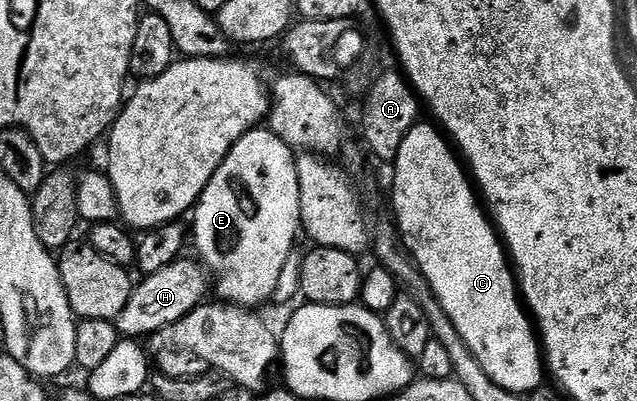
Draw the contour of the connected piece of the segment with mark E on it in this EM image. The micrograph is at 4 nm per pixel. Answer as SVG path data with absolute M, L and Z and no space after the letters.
M258 126L253 131L248 132L243 138L239 138L239 142L235 142L235 146L227 154L225 161L219 166L219 170L215 170L215 174L211 178L211 182L207 182L207 186L203 190L203 194L195 207L192 209L193 216L193 232L191 228L191 244L197 247L196 255L199 257L200 263L217 279L217 292L222 301L230 304L238 305L242 308L250 310L256 309L256 304L272 301L275 294L275 286L279 282L279 274L283 274L283 266L287 266L289 257L294 255L295 248L293 243L297 240L297 232L302 231L301 226L301 207L299 206L299 174L297 173L297 156L294 149L288 148L287 145L278 138L274 132L270 132L268 127Z

